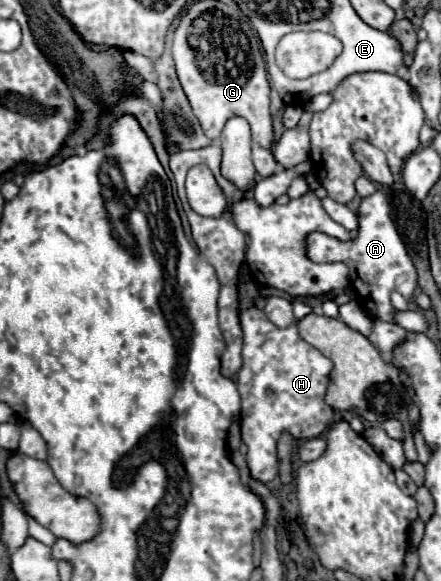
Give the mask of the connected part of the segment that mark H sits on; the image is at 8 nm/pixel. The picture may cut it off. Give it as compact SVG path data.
M247 308L241 312L241 328L243 328L243 350L241 350L241 356L243 356L243 366L237 374L237 386L239 386L239 394L241 394L241 436L243 436L243 442L247 444L249 452L247 452L247 466L249 466L249 472L251 472L251 478L259 480L259 482L269 482L277 476L277 438L281 436L281 432L294 432L294 438L309 440L309 438L315 438L319 436L333 420L333 408L325 402L325 392L327 392L327 384L329 384L329 372L333 370L333 362L329 358L325 358L317 348L313 348L311 344L307 344L299 332L297 332L297 326L289 326L289 328L277 328L267 316L263 310L259 308Z

